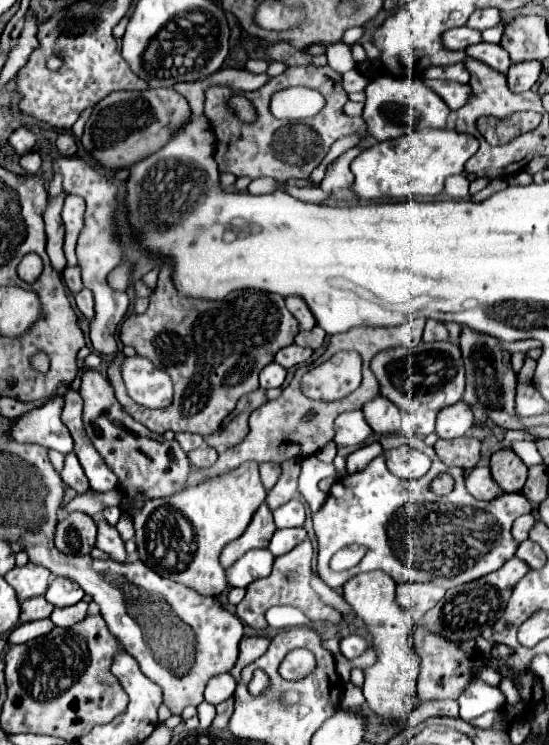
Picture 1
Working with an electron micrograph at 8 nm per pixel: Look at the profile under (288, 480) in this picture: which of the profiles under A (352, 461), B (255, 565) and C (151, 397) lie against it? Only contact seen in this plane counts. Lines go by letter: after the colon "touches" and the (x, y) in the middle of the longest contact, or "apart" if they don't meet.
A: apart
B: apart
C: apart

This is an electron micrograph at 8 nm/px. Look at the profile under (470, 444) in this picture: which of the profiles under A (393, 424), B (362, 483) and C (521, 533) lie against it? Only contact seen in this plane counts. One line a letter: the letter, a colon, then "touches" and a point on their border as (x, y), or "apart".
A: apart
B: touches (444, 463)
C: apart

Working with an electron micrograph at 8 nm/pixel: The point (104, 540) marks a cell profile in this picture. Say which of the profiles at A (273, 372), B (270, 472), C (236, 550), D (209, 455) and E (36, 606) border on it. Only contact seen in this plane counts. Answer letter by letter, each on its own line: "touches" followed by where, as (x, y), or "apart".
A: apart
B: apart
C: apart
D: apart
E: apart

